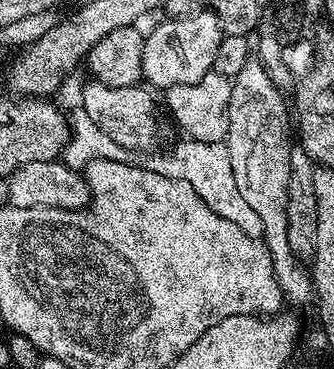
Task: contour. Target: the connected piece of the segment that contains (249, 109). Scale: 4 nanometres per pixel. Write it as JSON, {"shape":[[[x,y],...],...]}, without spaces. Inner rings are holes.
{"shape":[[[252,58],[232,78],[230,85],[232,98],[228,106],[228,134],[224,143],[228,146],[228,158],[232,158],[232,174],[236,178],[236,190],[260,214],[262,231],[260,239],[266,245],[268,254],[272,258],[272,270],[276,274],[276,282],[280,286],[285,303],[306,304],[311,303],[315,295],[312,272],[309,267],[306,268],[301,259],[295,256],[292,246],[288,242],[288,214],[286,213],[286,203],[288,202],[288,178],[290,177],[290,150],[292,141],[290,141],[290,132],[292,136],[292,116],[286,113],[288,110],[288,100],[282,97],[283,89],[274,84],[274,80],[266,72],[265,65],[260,59]]]}

